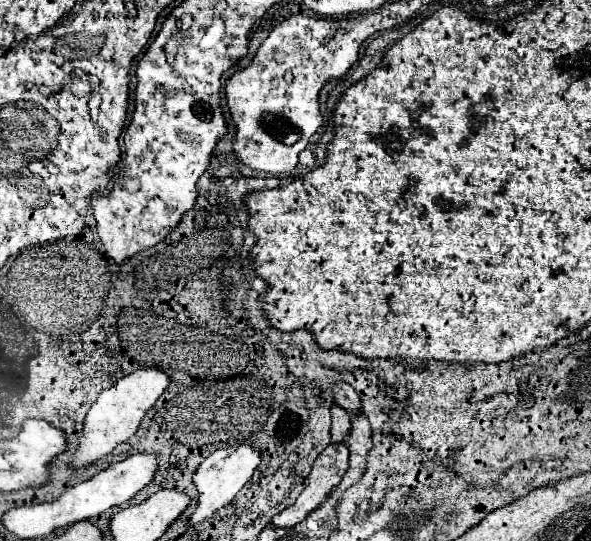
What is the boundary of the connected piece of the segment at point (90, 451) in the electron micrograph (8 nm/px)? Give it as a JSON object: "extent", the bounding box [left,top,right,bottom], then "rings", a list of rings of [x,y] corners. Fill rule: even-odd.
{"extent":[68,368,170,468],"rings":[[[146,368],[146,370],[136,370],[136,372],[120,378],[112,388],[102,390],[98,400],[90,406],[90,410],[84,418],[84,426],[82,426],[82,432],[78,438],[78,448],[76,448],[76,454],[68,462],[68,468],[80,468],[88,462],[96,462],[102,456],[110,454],[116,444],[128,440],[136,432],[136,428],[138,428],[140,420],[144,418],[144,414],[148,412],[148,408],[154,406],[158,396],[166,390],[168,382],[170,382],[170,378],[162,370]]]}

